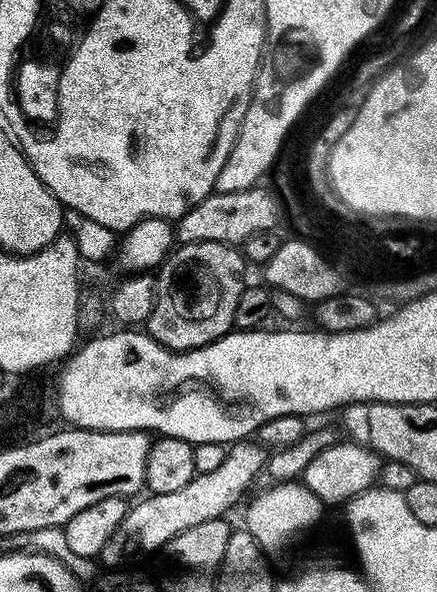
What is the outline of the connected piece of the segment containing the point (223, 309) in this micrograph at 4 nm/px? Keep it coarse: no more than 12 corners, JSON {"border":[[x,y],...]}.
{"border":[[177,245],[155,271],[146,333],[193,350],[229,333],[246,259]]}

